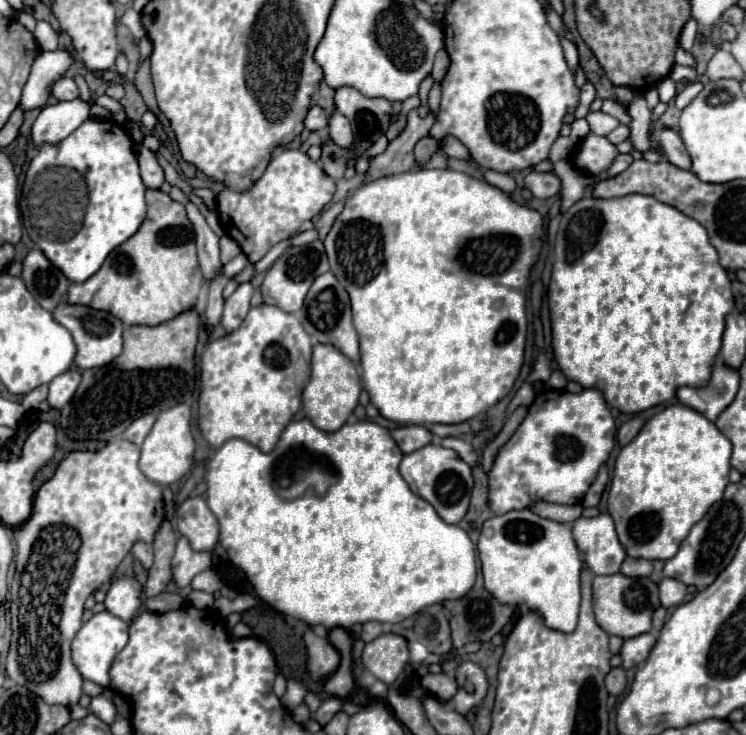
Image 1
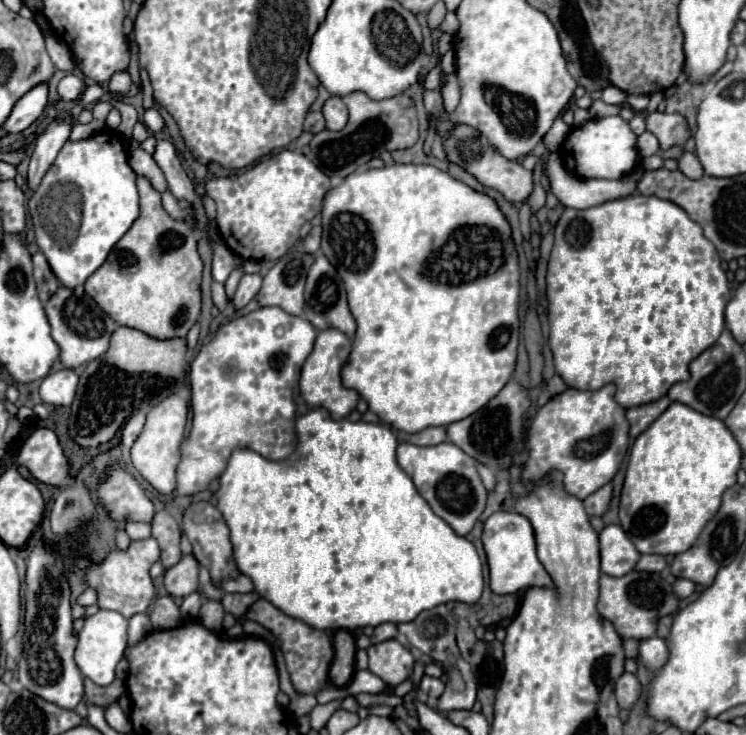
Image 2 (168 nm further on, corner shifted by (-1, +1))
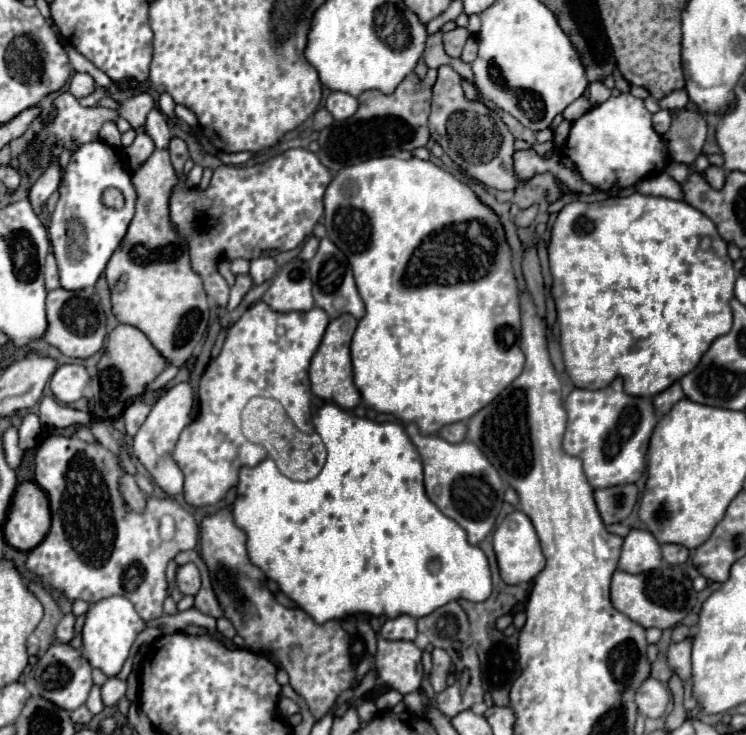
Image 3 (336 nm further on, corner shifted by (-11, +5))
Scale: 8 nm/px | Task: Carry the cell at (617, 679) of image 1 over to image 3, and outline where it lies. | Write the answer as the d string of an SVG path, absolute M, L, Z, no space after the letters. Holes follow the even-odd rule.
M646 678L636 692L636 706L646 718L660 718L668 704L668 690L656 680Z

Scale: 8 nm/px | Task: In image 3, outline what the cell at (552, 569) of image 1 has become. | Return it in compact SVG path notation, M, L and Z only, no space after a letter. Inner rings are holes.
M514 510L512 514L508 514L502 520L502 524L496 528L496 532L494 532L494 550L496 550L496 558L498 558L498 566L500 566L500 576L506 584L530 582L546 566L546 560L544 560L542 550L540 550L538 534L536 534L530 518L520 510Z

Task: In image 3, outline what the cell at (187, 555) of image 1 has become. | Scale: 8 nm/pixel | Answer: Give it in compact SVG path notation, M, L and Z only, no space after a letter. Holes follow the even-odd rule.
M184 564L178 568L176 584L182 594L196 594L200 590L200 572L194 564Z

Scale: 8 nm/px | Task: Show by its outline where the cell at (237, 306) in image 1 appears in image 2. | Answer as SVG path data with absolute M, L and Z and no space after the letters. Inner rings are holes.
M242 274L242 280L240 280L240 286L234 294L232 304L236 304L236 308L244 308L258 294L260 286L262 286L260 274Z

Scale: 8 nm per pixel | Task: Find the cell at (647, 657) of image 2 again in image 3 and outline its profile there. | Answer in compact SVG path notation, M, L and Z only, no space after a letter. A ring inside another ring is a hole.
M686 638L682 642L670 642L666 650L666 662L672 672L676 672L682 680L690 678L690 650L692 650L692 640Z

